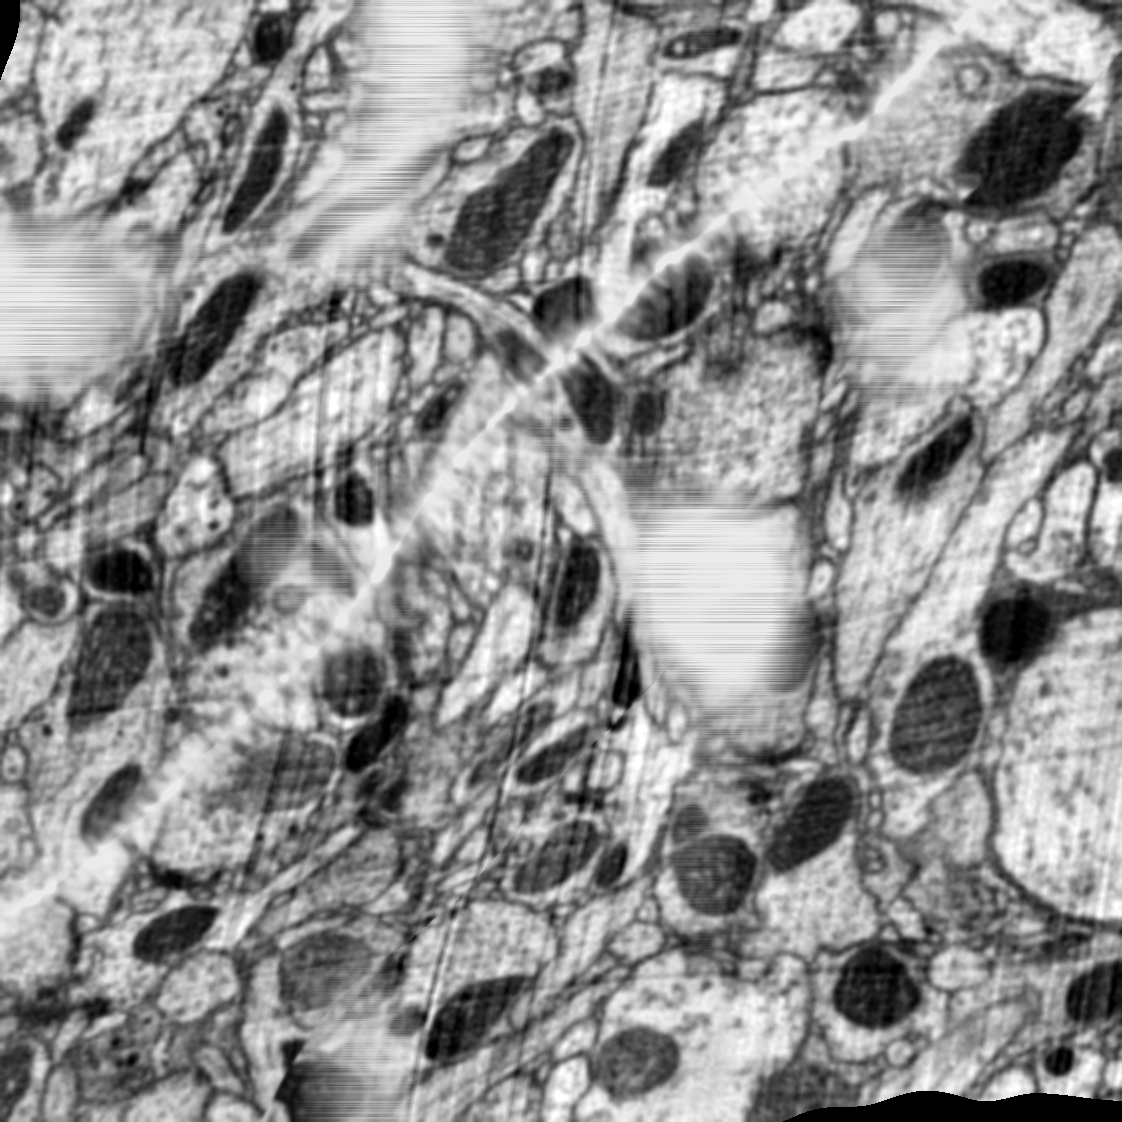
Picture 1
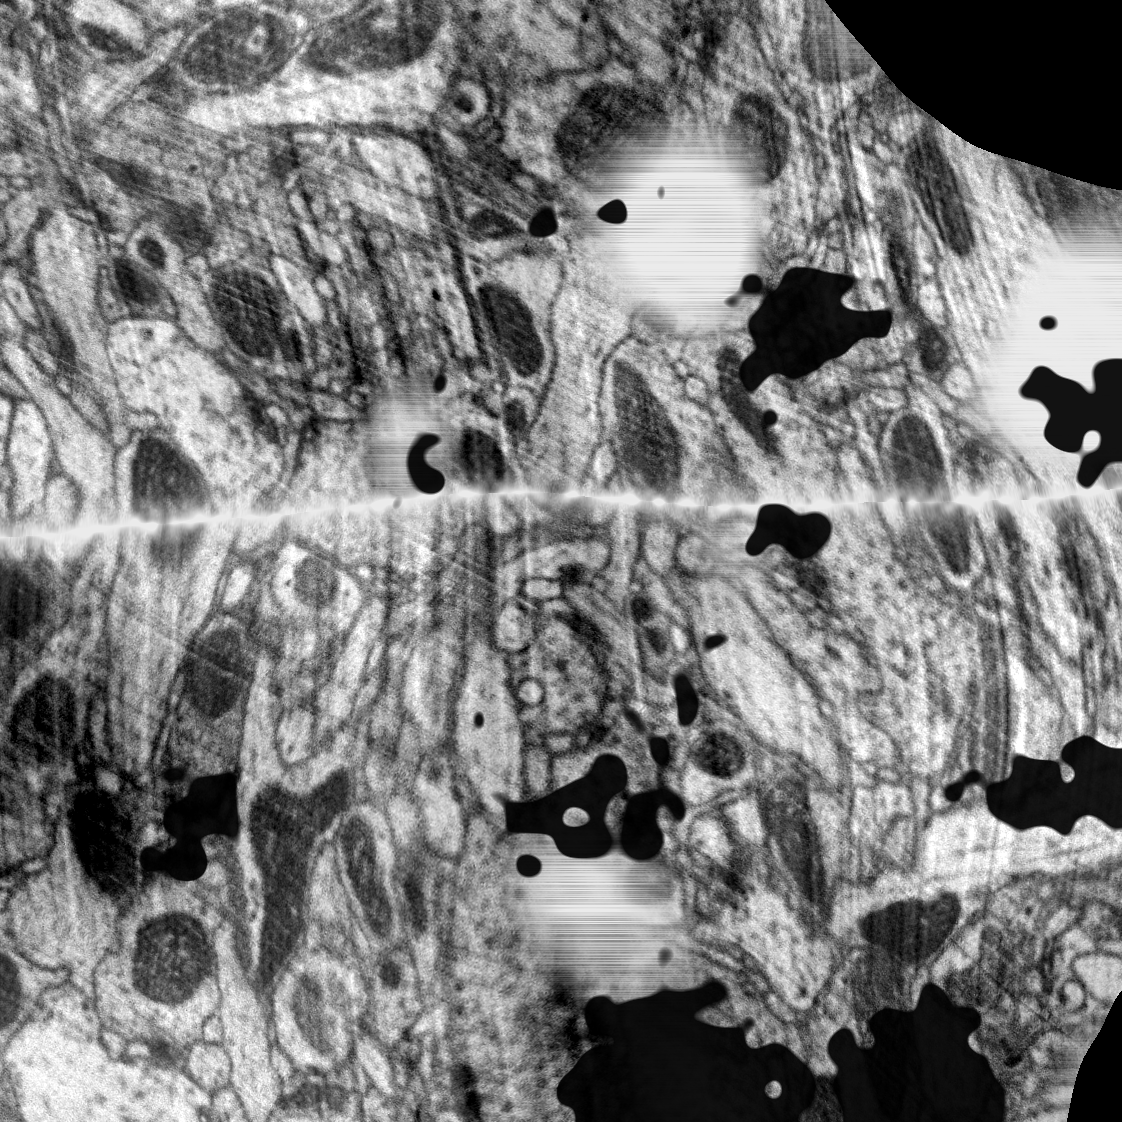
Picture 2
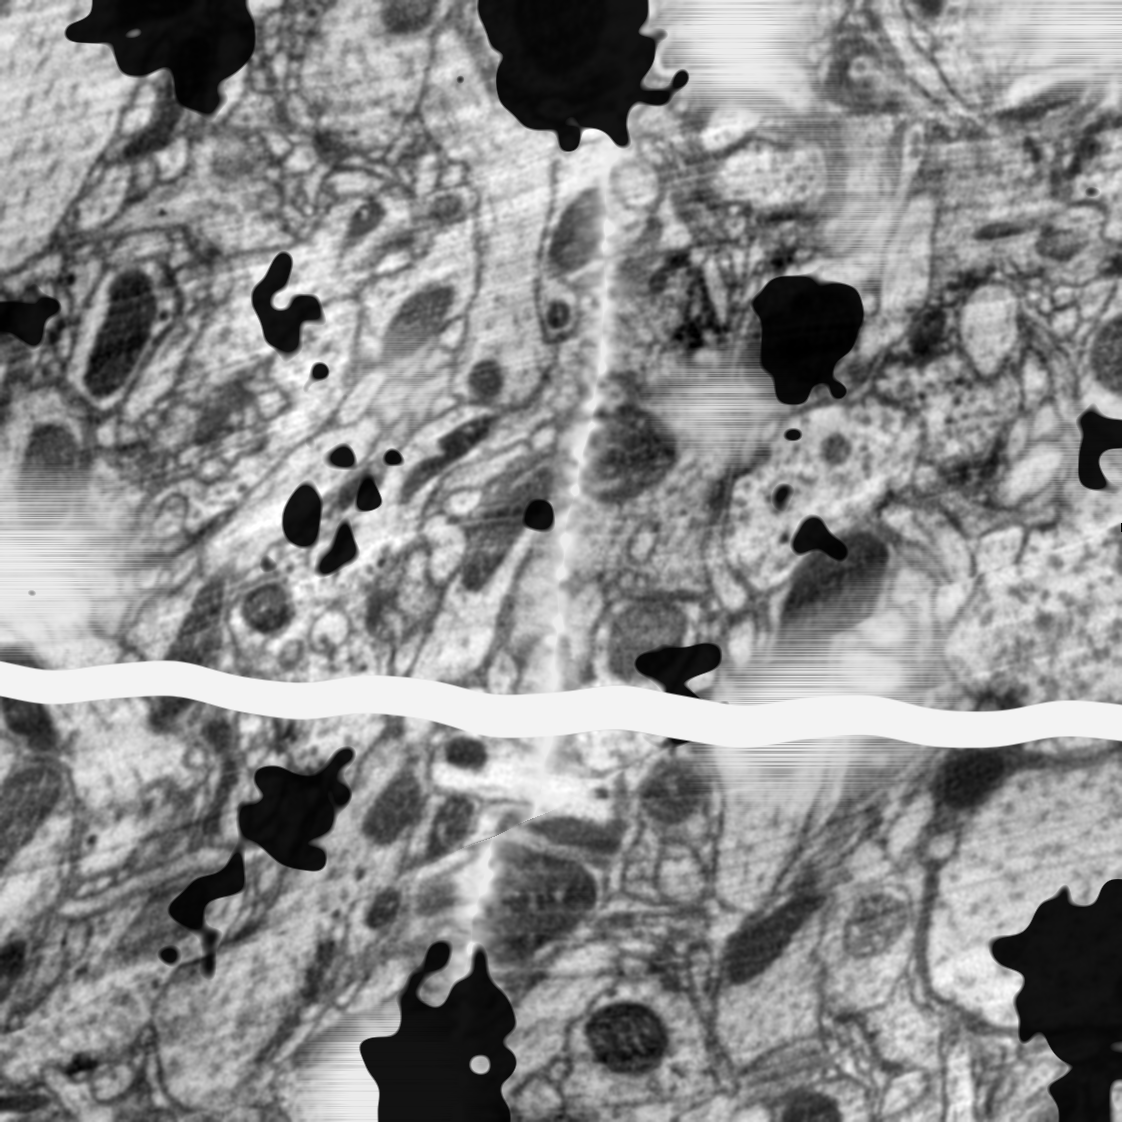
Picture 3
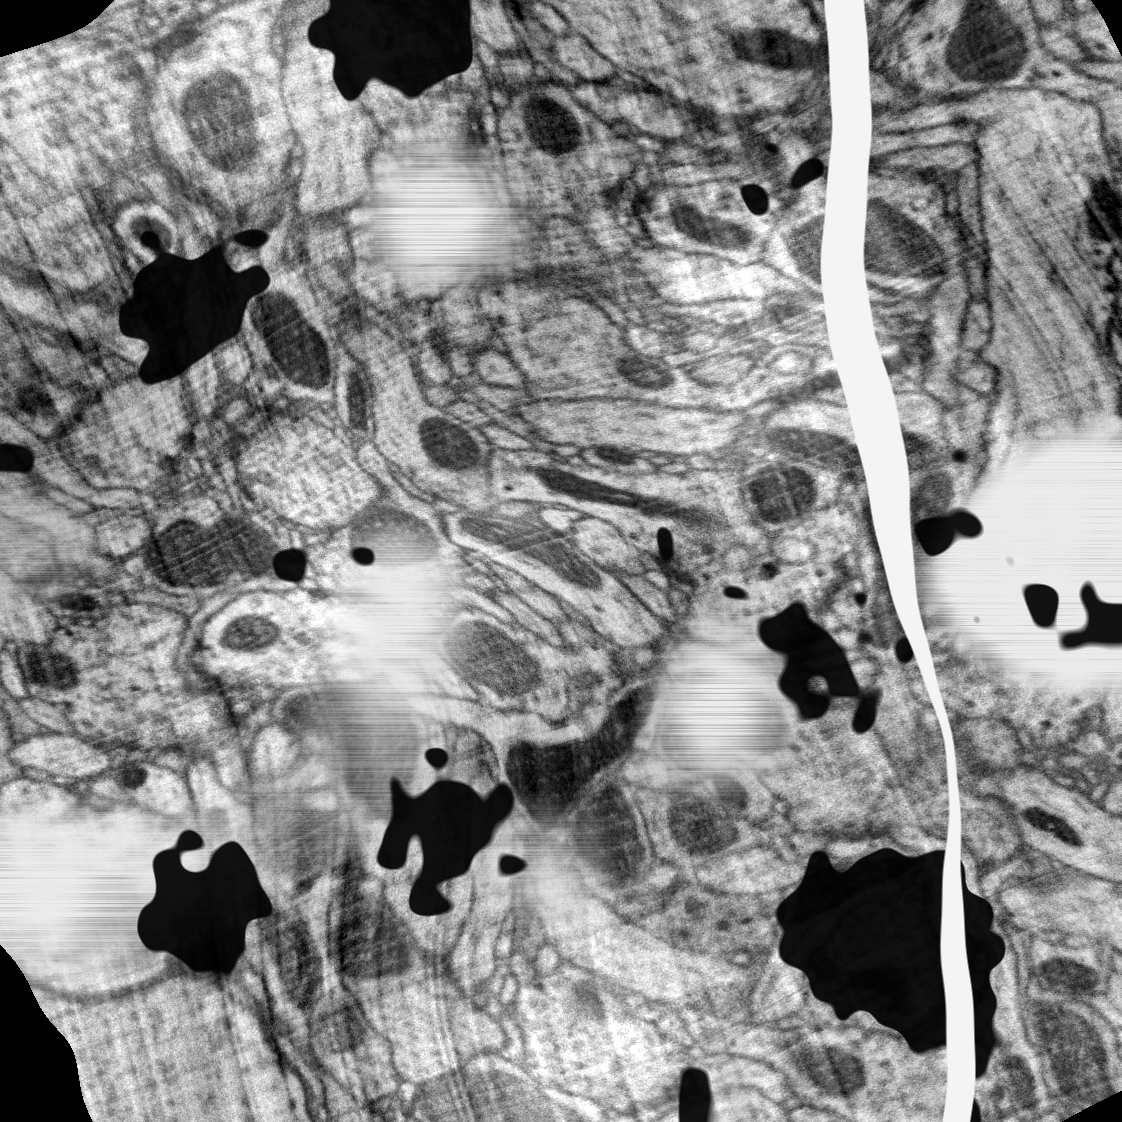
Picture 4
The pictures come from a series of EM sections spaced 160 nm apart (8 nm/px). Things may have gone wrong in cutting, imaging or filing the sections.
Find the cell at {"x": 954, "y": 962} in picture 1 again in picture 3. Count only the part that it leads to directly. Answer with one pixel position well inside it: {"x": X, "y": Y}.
{"x": 907, "y": 1087}

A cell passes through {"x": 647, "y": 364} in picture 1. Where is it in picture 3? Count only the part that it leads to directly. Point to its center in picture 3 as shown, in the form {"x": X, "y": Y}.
{"x": 474, "y": 477}

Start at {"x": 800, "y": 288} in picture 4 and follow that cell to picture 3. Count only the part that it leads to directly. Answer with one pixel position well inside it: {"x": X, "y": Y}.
{"x": 160, "y": 374}

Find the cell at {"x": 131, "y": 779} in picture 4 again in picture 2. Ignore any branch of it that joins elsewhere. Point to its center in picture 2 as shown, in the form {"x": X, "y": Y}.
{"x": 29, "y": 453}

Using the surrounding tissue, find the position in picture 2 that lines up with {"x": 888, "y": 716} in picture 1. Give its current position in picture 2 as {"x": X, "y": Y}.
{"x": 88, "y": 737}

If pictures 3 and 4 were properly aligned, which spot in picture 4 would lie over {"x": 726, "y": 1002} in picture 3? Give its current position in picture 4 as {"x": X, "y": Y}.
{"x": 486, "y": 1011}

